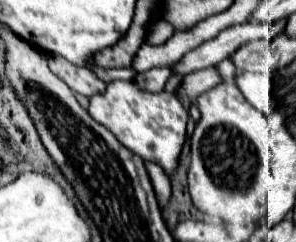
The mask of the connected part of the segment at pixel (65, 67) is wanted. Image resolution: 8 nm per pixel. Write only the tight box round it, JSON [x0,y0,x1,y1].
[46,56,106,96]

